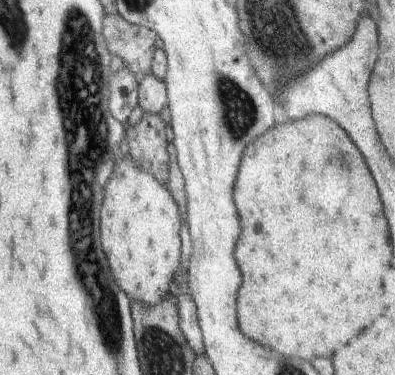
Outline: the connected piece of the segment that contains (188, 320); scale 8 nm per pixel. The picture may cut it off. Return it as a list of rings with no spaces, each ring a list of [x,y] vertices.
[[[178,286],[176,297],[170,296],[174,299],[179,312],[179,326],[187,339],[187,342],[191,345],[196,356],[205,355],[205,344],[203,344],[203,332],[199,326],[196,306],[191,298],[190,290],[187,290],[187,286]]]

